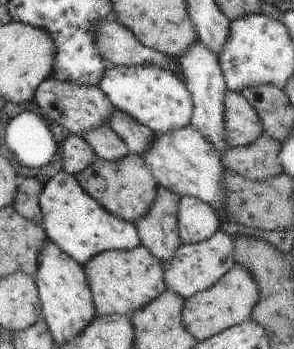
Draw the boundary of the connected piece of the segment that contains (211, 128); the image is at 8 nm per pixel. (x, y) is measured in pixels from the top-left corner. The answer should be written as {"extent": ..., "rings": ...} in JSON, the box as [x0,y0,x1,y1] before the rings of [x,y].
{"extent":[177,39,229,154],"rings":[[[196,39],[184,49],[177,61],[193,101],[192,127],[196,127],[206,139],[210,139],[218,154],[224,153],[229,147],[224,131],[224,97],[228,89],[216,53],[206,49],[206,45]]]}

